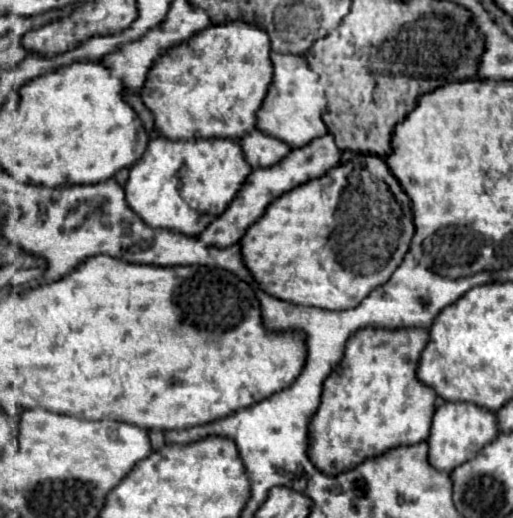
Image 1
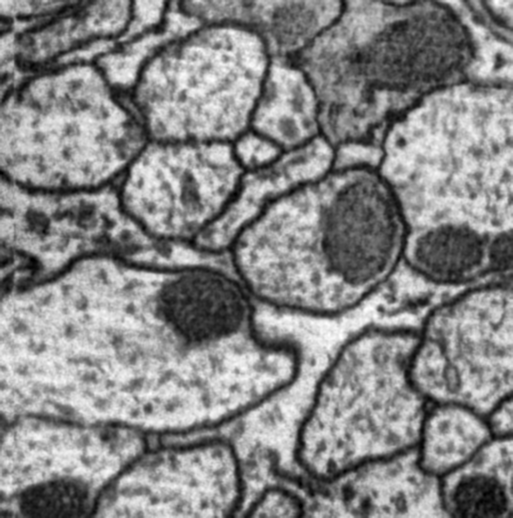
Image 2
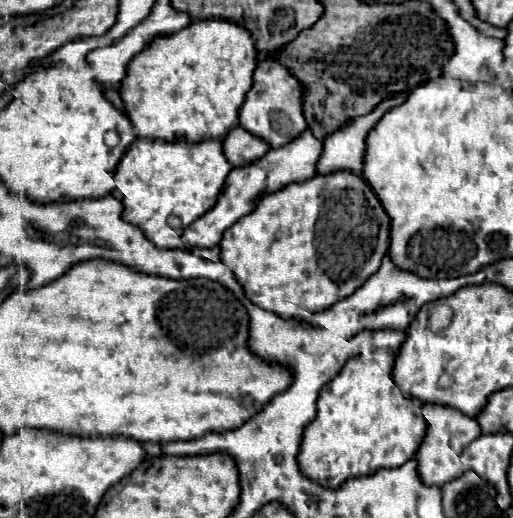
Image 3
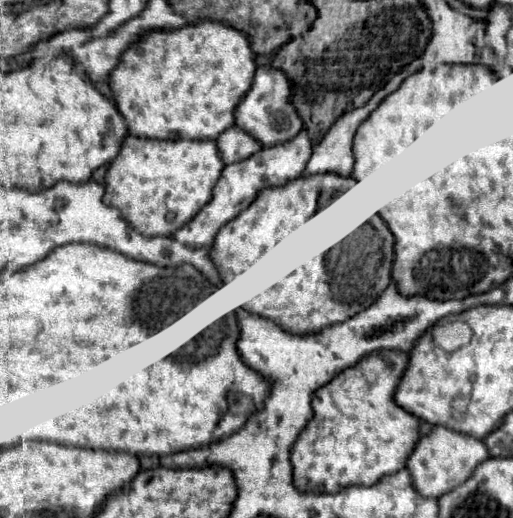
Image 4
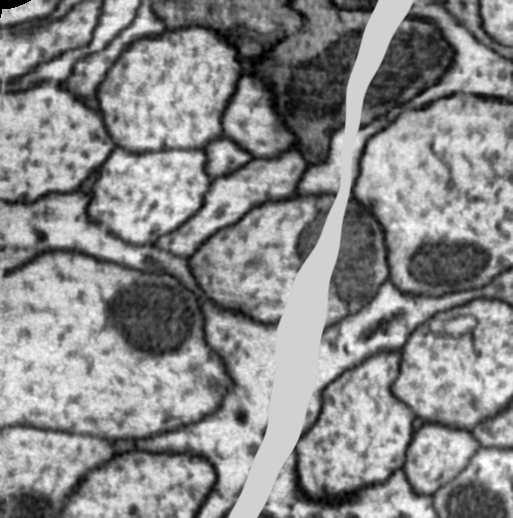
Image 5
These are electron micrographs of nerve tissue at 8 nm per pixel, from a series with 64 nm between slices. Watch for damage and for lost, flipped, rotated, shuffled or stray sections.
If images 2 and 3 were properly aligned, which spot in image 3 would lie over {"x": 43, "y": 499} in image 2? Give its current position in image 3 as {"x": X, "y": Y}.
{"x": 50, "y": 505}

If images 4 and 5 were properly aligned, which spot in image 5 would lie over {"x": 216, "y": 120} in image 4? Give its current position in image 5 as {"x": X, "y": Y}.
{"x": 209, "y": 126}

